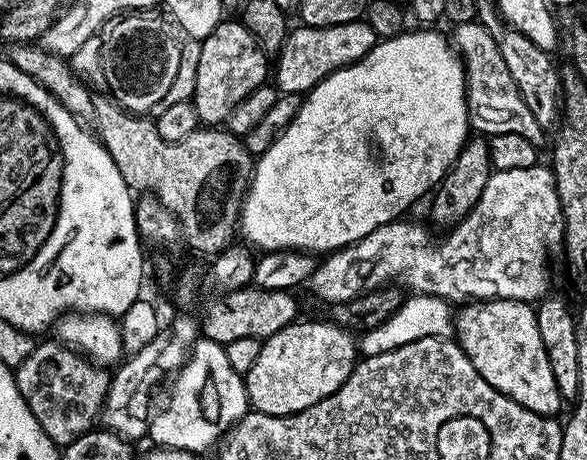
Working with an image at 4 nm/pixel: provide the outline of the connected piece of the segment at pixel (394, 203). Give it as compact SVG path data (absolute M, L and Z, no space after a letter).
M416 28L407 32L377 41L369 54L362 60L350 64L341 70L335 70L330 76L323 78L319 84L309 90L301 101L300 110L286 129L266 148L264 154L255 159L254 169L248 180L248 189L240 205L240 220L238 234L249 247L260 252L269 250L303 250L305 252L331 252L341 250L344 246L362 240L362 236L370 236L374 228L387 222L397 221L424 193L427 195L433 188L439 186L442 176L450 168L465 142L470 137L468 112L465 99L464 63L453 49L453 44L444 38L436 28Z

